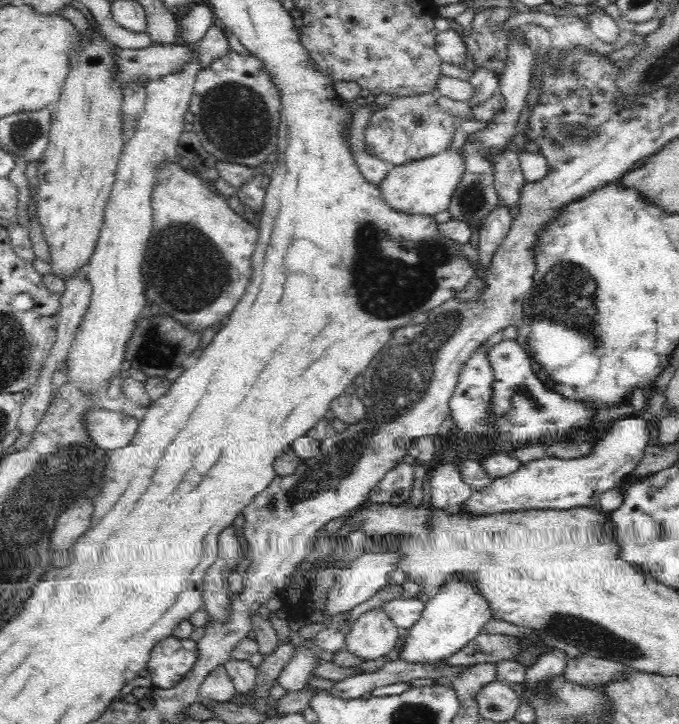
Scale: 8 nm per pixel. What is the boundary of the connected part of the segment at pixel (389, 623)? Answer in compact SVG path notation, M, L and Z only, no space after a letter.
M384 607L373 608L355 621L352 631L346 636L344 649L366 661L389 656L399 638L398 630Z

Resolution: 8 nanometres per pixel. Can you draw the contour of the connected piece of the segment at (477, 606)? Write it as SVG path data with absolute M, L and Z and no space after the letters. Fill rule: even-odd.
M452 581L442 586L440 592L425 604L422 617L403 638L403 647L393 657L408 664L433 664L448 660L466 644L475 640L490 619L490 604L482 599L482 594L468 581Z

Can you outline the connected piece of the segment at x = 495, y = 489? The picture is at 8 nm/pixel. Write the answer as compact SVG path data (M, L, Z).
M641 414L624 416L606 426L605 432L594 444L590 456L574 460L544 457L518 467L516 472L494 482L482 492L474 491L465 500L462 509L482 514L515 510L570 510L578 507L598 507L602 493L616 488L622 478L630 475L640 464L650 442L648 421Z

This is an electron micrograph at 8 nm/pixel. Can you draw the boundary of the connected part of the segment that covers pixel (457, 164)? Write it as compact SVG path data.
M464 148L449 149L426 159L392 167L390 174L378 188L382 191L382 198L395 211L414 215L436 215L448 210L454 190L462 182L464 164Z

